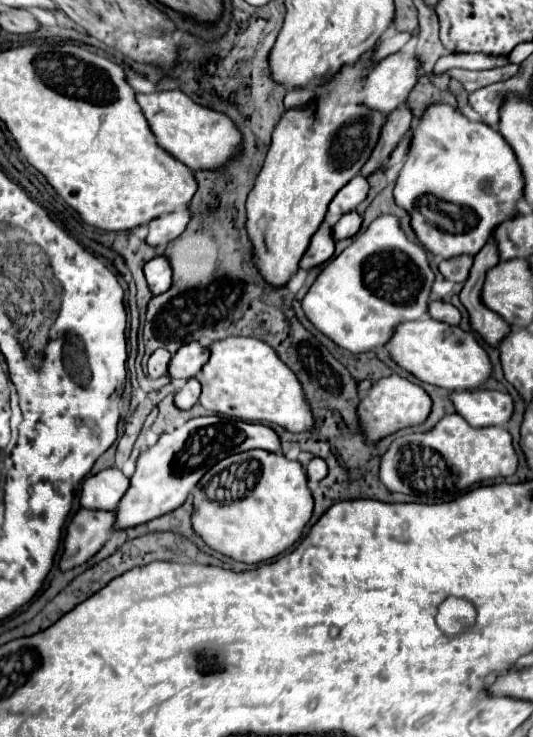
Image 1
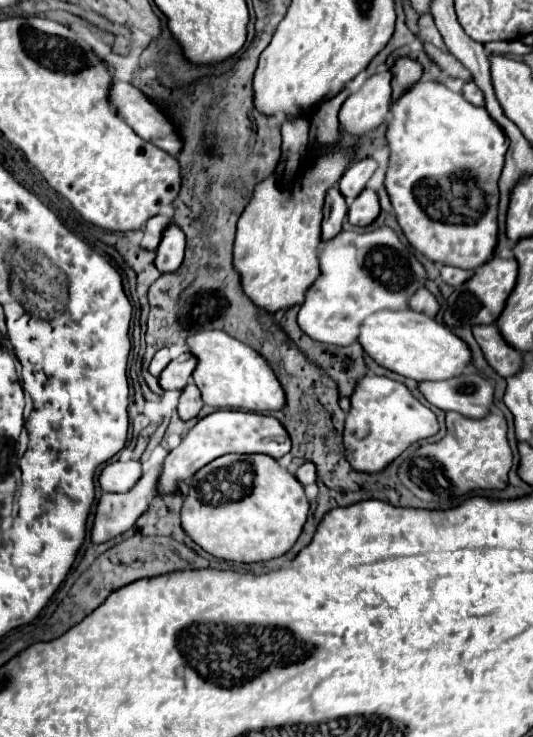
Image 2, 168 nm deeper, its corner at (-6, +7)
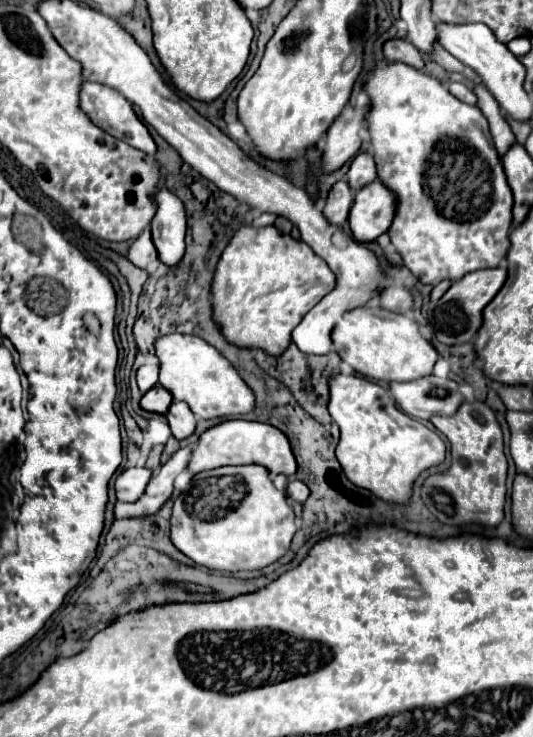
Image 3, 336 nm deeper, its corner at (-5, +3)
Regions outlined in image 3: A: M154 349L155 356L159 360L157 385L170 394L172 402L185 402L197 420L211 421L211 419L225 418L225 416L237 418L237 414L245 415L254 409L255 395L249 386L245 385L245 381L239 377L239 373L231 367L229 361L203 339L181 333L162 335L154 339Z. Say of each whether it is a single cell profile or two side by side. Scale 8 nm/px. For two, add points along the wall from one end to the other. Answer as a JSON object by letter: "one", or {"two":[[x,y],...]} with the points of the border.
{"A":"one"}

